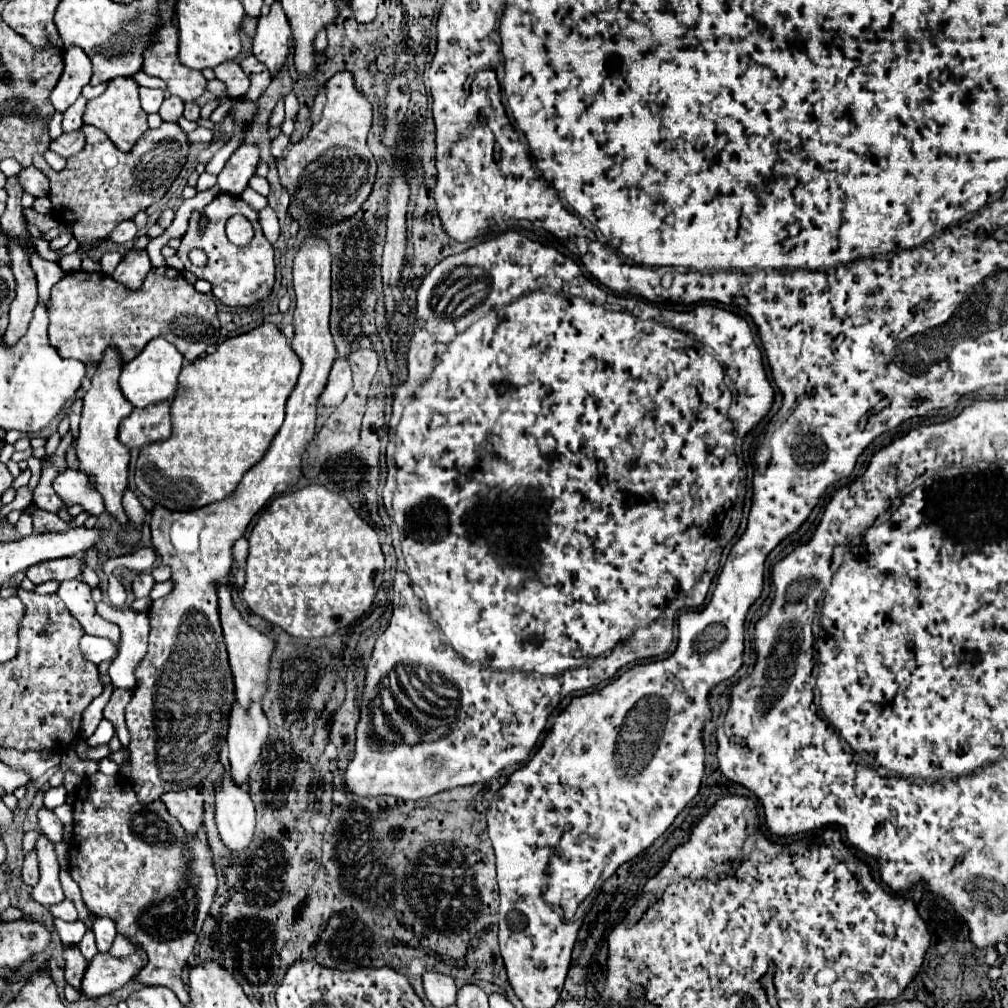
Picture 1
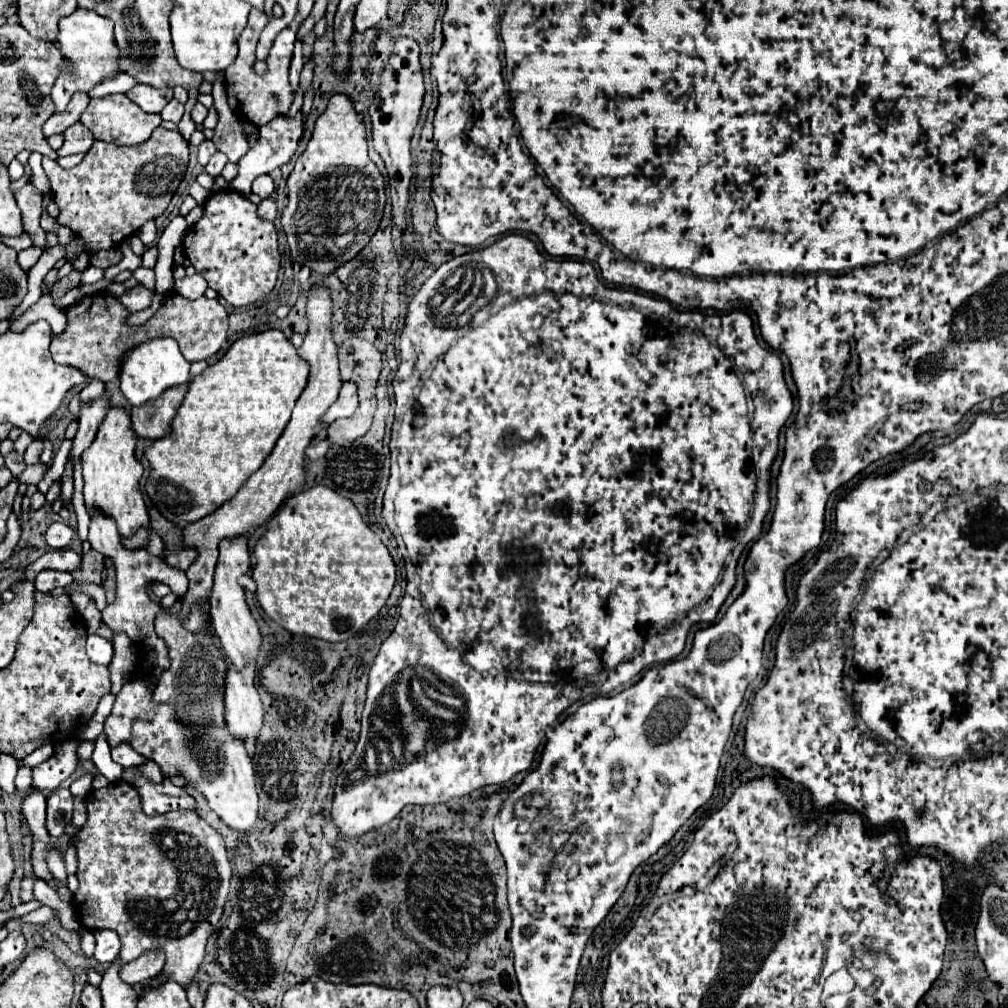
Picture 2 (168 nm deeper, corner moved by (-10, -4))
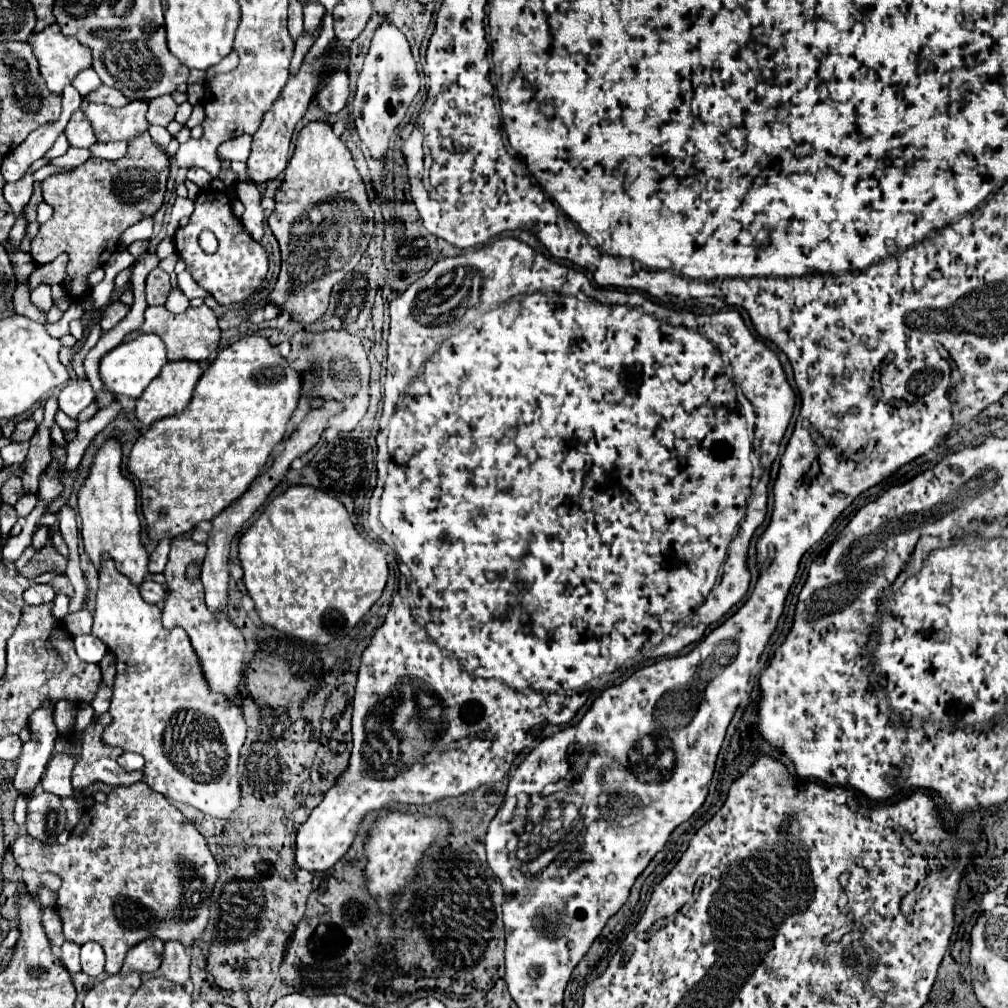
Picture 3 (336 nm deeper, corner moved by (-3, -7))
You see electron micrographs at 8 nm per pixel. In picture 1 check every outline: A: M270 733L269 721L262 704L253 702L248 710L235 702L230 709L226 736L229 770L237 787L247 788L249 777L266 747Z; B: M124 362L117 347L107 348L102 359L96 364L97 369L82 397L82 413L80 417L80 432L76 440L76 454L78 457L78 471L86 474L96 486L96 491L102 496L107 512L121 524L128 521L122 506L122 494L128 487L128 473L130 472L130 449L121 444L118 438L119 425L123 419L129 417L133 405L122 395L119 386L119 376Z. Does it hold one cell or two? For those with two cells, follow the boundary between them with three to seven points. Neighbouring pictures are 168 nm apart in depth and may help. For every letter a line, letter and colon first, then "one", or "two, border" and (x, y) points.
A: one
B: one

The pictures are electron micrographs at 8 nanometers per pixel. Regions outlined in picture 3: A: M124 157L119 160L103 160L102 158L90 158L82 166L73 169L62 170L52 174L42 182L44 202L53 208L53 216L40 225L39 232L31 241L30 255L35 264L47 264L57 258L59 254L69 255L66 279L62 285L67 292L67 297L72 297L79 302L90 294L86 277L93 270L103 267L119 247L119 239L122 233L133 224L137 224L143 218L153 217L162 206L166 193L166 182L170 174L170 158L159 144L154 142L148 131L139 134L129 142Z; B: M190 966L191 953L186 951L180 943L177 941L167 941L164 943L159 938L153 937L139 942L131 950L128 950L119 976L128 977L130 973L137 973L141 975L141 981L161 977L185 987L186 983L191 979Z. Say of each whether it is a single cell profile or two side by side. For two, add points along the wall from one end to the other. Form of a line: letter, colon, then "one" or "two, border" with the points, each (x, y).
A: one
B: two, border (165, 943), (163, 956), (157, 968), (154, 971), (141, 975)

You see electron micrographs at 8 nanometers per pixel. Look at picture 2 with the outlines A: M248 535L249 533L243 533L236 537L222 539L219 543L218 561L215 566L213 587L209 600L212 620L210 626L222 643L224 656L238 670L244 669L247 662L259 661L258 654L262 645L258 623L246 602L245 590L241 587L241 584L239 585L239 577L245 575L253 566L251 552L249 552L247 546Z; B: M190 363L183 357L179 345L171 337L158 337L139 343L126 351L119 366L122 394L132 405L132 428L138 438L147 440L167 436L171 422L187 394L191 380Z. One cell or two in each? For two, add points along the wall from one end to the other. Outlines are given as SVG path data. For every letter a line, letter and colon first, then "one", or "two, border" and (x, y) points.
A: one
B: two, border (188, 382), (171, 386), (157, 398), (133, 406)

